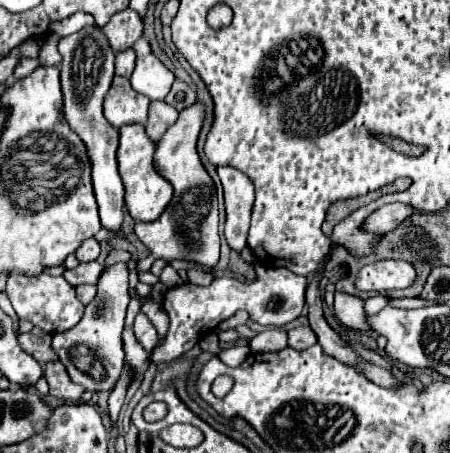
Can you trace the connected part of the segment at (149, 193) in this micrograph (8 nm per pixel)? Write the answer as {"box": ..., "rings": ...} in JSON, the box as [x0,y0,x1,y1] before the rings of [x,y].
{"box":[117,124,173,222],"rings":[[[125,124],[119,128],[119,134],[121,134],[121,140],[119,140],[119,150],[117,150],[117,164],[119,164],[119,174],[125,186],[127,212],[133,220],[153,222],[163,214],[163,210],[171,202],[173,188],[163,176],[157,174],[153,166],[155,144],[145,134],[145,128],[141,124]]]}

